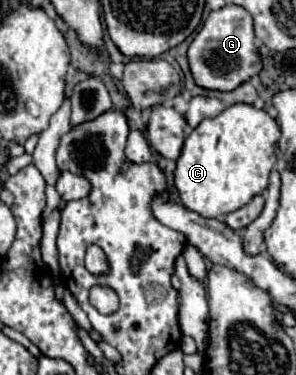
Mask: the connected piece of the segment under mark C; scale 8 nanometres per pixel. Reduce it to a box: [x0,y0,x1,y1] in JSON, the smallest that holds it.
[173,103,279,217]

